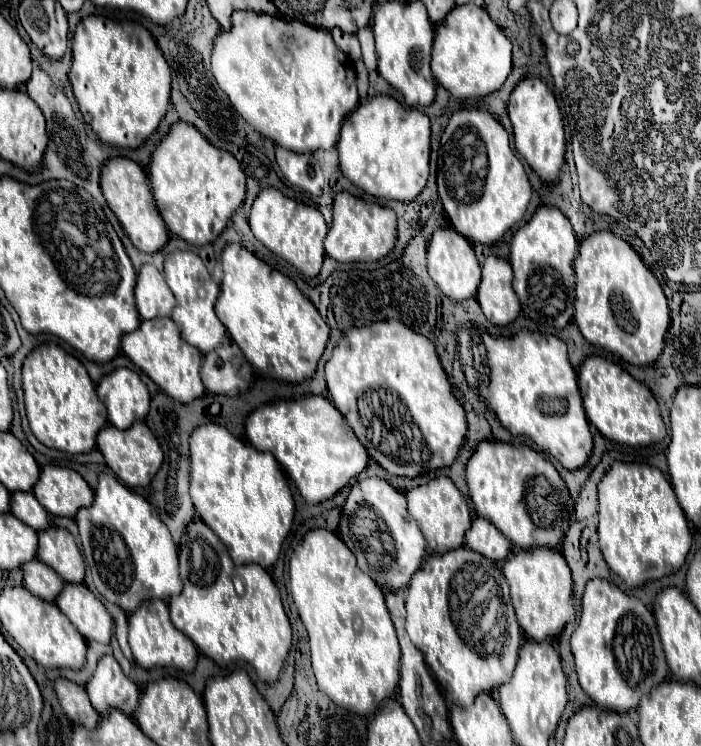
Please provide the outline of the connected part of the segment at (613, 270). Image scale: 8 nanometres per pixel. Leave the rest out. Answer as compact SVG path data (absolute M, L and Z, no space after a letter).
M596 231L580 243L574 271L574 323L582 337L590 345L602 347L632 365L652 365L664 347L670 313L662 285L638 253L612 231Z

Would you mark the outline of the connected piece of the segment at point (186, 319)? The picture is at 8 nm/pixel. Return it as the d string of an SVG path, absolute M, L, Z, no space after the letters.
M174 251L164 261L164 277L168 287L176 297L176 307L172 309L172 319L180 327L184 341L192 343L200 353L210 353L218 349L226 337L226 329L216 317L214 305L218 299L220 287L210 279L202 259L192 251Z

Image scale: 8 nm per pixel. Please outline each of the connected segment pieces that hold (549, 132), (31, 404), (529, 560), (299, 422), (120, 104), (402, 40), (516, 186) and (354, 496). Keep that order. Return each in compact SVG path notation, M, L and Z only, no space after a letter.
M538 77L522 79L510 95L508 115L512 121L516 151L526 159L526 163L536 171L536 175L542 181L554 183L564 165L566 139L564 139L562 113L560 113L560 107L556 103L556 97L552 95L552 91Z
M46 343L36 347L24 361L22 367L22 389L24 389L24 403L26 403L26 417L30 421L30 429L34 437L44 443L46 447L66 451L66 453L90 453L96 447L96 433L106 425L106 407L98 399L96 389L84 369L84 365L66 353L56 343Z
M544 547L532 549L532 551L514 551L506 563L504 563L504 577L510 585L510 597L516 609L516 619L524 631L524 635L532 641L548 641L556 639L566 623L572 623L576 617L576 609L572 603L572 577L570 577L570 567L566 559L562 557L560 551L544 551Z
M310 395L310 397L300 397L300 399L288 399L288 401L274 401L274 403L268 403L268 405L256 409L246 419L246 437L254 449L270 451L276 457L280 467L296 483L298 491L302 493L302 497L308 503L320 503L320 501L334 497L352 477L360 475L368 467L368 459L370 459L366 447L356 439L348 421L322 395Z
M90 15L84 17L76 27L72 39L72 55L70 83L74 87L78 109L84 121L92 127L102 143L128 149L140 147L158 129L170 105L170 67L152 35L134 21L116 23L108 17Z
M388 1L374 7L374 39L378 55L378 73L386 79L388 85L398 89L404 95L406 105L426 107L434 101L436 81L430 71L430 49L434 41L434 27L424 11L422 3L400 3Z
M460 109L448 119L440 139L436 183L450 227L470 243L482 245L492 245L502 239L522 219L532 197L524 165L514 155L506 129L494 115L480 109Z
M360 477L354 483L344 507L352 507L354 523L342 519L338 533L356 555L358 567L368 573L378 587L388 587L390 591L406 587L426 555L426 539L420 527L416 527L416 521L408 515L406 497L378 477Z

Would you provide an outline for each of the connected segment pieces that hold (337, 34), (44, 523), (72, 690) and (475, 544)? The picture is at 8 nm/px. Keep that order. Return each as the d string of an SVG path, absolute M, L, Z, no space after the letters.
M332 29L332 37L334 37L334 43L352 59L358 59L360 57L360 43L356 39L356 35L348 35L340 29Z
M16 491L16 495L12 495L10 499L12 499L10 511L22 523L32 527L34 531L44 531L46 527L50 527L48 513L44 511L44 507L40 507L40 503L36 503L36 499L34 499L34 495L30 491L28 493Z
M58 679L54 685L54 691L58 695L58 701L60 701L64 713L68 715L68 719L74 725L82 725L86 729L94 729L98 725L100 715L92 707L84 687L76 687L68 679Z
M484 517L472 521L470 531L466 533L466 545L492 561L504 561L510 553L510 541Z

